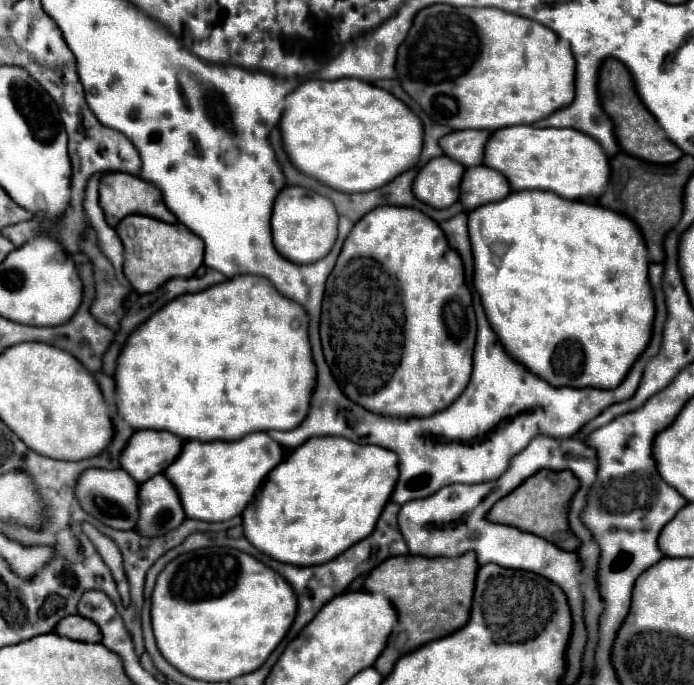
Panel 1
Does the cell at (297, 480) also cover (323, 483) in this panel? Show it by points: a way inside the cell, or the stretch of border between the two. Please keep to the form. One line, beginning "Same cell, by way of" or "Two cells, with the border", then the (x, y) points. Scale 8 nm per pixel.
Same cell, by way of (298, 477)

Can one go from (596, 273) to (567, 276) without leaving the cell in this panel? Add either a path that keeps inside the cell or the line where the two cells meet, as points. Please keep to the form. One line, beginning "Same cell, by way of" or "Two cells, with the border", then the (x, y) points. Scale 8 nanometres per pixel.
Same cell, by way of (593, 269)

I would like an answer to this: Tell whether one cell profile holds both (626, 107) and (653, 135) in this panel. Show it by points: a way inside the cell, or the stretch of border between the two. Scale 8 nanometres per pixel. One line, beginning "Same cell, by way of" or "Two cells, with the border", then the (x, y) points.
Same cell, by way of (640, 117)

